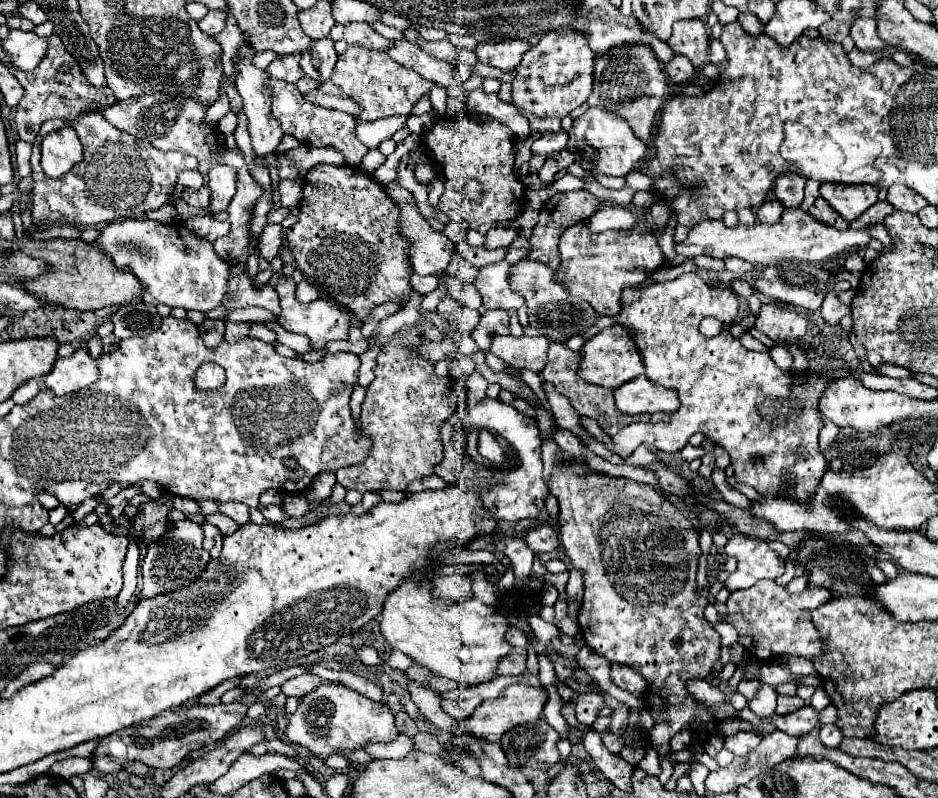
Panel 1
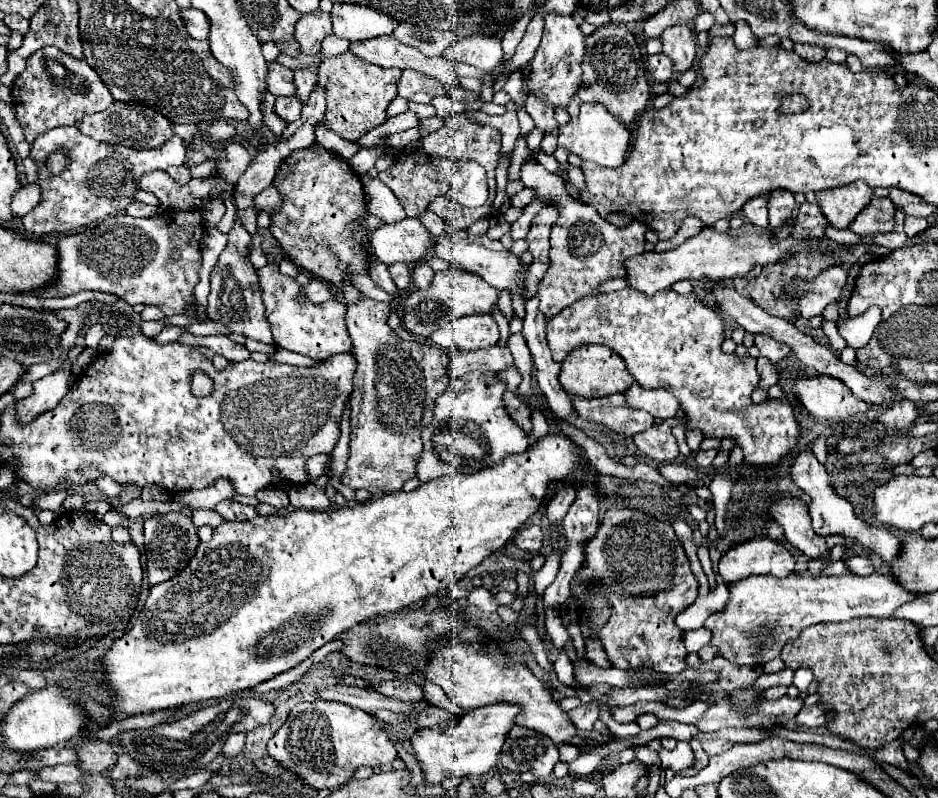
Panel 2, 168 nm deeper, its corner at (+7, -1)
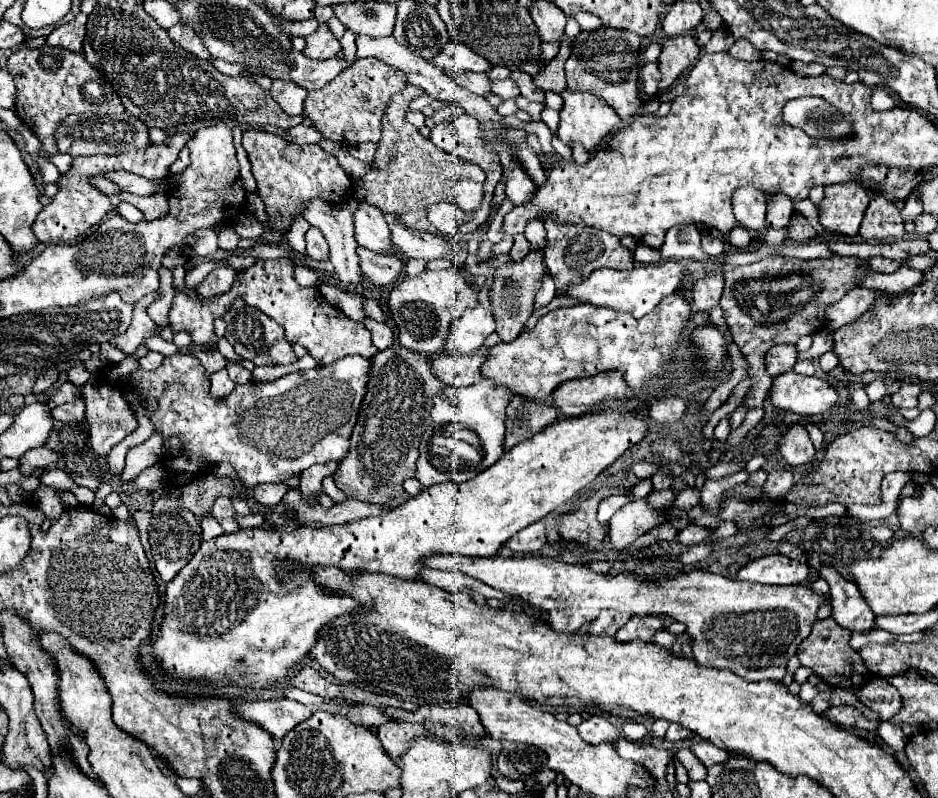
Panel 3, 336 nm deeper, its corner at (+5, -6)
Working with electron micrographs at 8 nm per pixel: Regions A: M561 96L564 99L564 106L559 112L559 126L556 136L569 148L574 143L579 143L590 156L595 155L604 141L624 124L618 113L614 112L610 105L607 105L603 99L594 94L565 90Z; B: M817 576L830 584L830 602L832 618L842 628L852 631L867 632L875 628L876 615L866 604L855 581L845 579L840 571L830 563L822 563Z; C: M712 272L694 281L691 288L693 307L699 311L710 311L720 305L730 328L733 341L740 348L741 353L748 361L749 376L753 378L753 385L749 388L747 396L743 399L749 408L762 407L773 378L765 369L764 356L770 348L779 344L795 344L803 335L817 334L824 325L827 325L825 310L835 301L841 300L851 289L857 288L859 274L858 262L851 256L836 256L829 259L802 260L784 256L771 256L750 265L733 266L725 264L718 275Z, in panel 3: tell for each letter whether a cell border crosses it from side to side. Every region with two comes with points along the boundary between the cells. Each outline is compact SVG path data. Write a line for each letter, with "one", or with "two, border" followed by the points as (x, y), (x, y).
A: one
B: one
C: two, border (721, 272), (724, 281), (719, 304)

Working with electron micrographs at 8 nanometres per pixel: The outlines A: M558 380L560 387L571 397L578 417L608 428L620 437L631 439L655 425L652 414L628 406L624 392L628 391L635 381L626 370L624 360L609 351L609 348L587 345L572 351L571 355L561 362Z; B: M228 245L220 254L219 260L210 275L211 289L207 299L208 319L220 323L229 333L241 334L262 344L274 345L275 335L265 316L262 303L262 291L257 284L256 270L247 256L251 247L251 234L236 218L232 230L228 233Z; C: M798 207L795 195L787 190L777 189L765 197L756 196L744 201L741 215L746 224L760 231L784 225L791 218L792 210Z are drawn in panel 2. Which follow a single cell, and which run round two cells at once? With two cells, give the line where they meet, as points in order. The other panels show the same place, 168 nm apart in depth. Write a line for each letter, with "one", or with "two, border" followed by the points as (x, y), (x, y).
A: two, border (623, 393), (616, 392), (591, 398), (580, 398), (577, 395), (570, 396)
B: one
C: two, border (767, 197), (767, 213), (768, 228)

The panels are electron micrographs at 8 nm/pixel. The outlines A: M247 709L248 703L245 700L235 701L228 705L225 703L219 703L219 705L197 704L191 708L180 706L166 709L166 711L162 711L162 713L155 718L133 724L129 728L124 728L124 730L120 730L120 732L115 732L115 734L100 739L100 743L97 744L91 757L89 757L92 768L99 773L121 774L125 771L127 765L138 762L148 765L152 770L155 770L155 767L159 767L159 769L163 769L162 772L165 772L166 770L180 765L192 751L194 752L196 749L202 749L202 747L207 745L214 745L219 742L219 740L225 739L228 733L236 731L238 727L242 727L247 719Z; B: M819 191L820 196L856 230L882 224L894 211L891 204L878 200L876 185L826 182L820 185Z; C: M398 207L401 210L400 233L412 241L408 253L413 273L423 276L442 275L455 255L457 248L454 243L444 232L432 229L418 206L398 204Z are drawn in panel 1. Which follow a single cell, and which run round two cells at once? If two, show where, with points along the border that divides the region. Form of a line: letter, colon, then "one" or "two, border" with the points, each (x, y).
A: one
B: two, border (877, 199), (864, 211), (850, 222)
C: one

